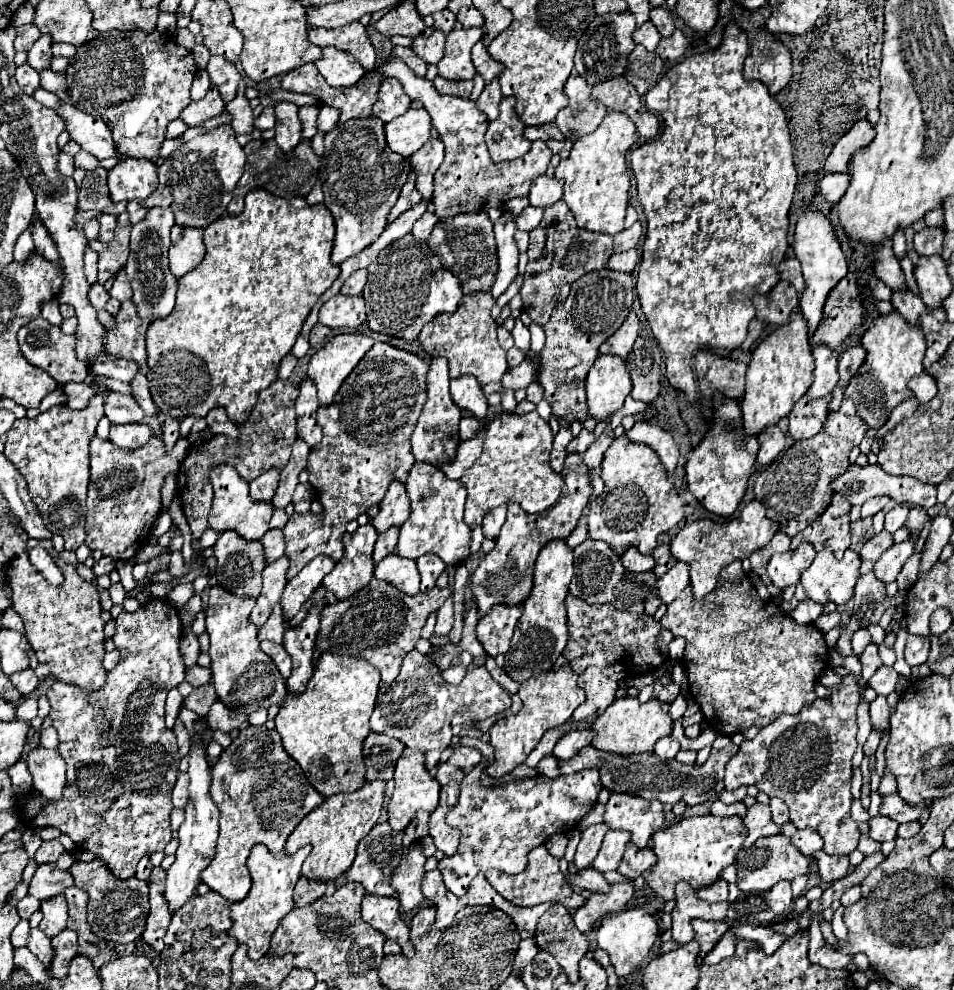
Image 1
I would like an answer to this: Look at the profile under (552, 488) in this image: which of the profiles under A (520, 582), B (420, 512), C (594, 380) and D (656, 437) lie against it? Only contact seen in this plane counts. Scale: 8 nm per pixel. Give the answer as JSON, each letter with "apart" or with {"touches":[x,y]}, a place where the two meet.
{"A":{"touches":[550,506]},"B":{"touches":[465,504]},"C":"apart","D":"apart"}

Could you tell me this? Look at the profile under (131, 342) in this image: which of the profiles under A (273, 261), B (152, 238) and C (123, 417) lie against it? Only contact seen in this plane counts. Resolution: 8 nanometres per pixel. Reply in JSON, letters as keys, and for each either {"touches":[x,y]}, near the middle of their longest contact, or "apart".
{"A":{"touches":[145,342]},"B":{"touches":[137,311]},"C":"apart"}

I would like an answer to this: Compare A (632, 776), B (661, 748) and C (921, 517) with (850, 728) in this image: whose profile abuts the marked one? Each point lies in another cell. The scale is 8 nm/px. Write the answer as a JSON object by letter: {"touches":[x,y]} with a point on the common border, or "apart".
{"A":{"touches":[725,765]},"B":"apart","C":"apart"}

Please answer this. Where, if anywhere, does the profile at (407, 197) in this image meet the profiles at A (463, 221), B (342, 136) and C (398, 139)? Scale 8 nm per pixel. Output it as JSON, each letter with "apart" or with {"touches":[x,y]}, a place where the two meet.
{"A":"apart","B":{"touches":[398,197]},"C":"apart"}

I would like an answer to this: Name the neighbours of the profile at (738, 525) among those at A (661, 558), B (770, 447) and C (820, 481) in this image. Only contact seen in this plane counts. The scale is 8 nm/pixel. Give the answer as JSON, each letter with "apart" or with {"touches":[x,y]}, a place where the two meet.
{"A":{"touches":[670,551]},"B":"apart","C":{"touches":[766,514]}}

